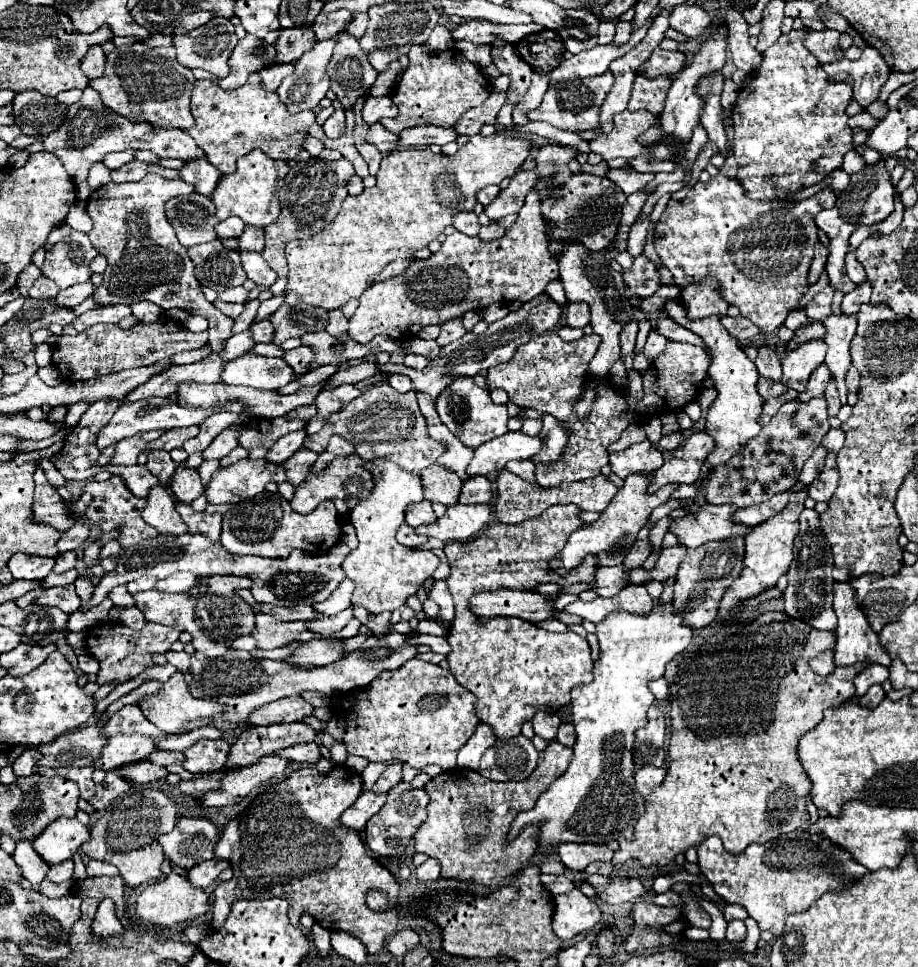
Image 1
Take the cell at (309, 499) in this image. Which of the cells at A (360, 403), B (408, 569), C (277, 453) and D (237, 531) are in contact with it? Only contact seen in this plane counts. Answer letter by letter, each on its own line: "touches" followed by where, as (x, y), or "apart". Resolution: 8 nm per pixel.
A: touches (360, 456)
B: touches (372, 487)
C: apart
D: touches (307, 512)

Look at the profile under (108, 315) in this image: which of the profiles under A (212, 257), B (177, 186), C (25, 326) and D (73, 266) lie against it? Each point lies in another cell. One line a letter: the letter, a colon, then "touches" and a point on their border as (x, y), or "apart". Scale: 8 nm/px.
A: apart
B: touches (116, 304)
C: touches (62, 322)
D: apart

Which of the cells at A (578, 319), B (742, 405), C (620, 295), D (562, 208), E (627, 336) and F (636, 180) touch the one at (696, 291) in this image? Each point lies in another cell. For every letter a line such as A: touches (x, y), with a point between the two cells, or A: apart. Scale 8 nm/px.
A: apart
B: touches (696, 318)
C: apart
D: apart
E: apart
F: apart

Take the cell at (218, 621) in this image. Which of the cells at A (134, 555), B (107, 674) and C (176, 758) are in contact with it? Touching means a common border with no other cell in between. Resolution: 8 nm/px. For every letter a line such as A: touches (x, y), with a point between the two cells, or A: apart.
A: touches (247, 579)
B: touches (167, 625)
C: apart

